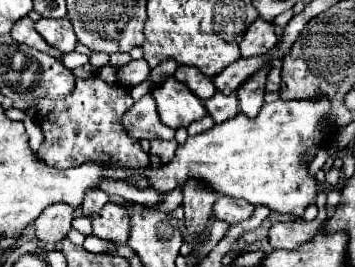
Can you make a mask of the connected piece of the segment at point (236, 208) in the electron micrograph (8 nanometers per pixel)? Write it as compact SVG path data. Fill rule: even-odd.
M220 194L220 196L216 198L216 202L214 202L212 212L214 212L214 216L216 216L218 220L224 220L224 222L228 222L228 224L234 224L234 222L246 220L246 218L252 214L252 208L254 208L254 206L248 204L246 200L236 200L236 198L232 198L232 196Z

